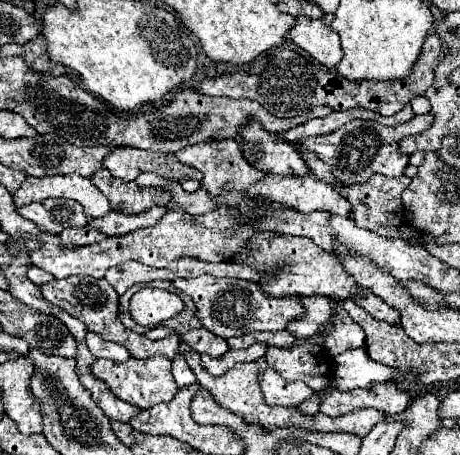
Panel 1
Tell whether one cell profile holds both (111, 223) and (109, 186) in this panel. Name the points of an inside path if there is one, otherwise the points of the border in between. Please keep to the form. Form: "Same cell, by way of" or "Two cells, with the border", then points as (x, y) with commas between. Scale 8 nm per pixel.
Two cells, with the border (111, 210), (122, 211), (122, 214), (132, 215), (145, 213), (146, 210), (151, 210), (155, 207), (167, 207)

